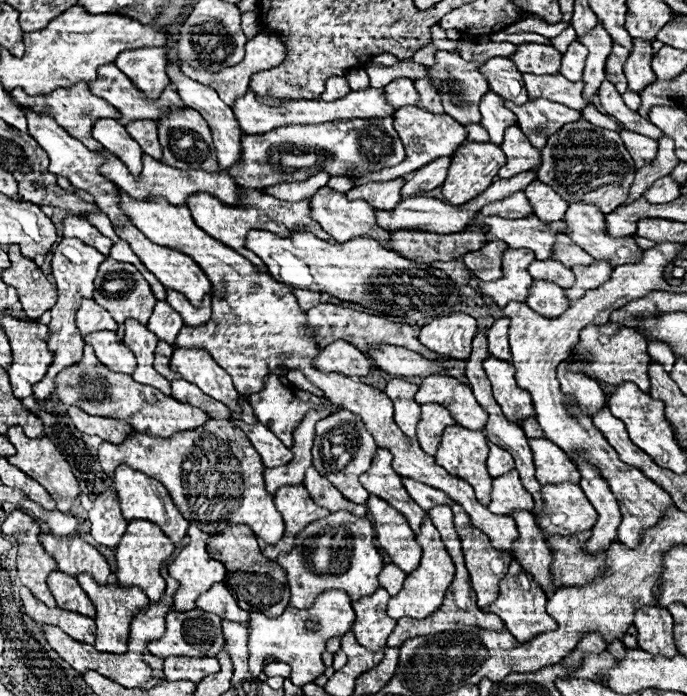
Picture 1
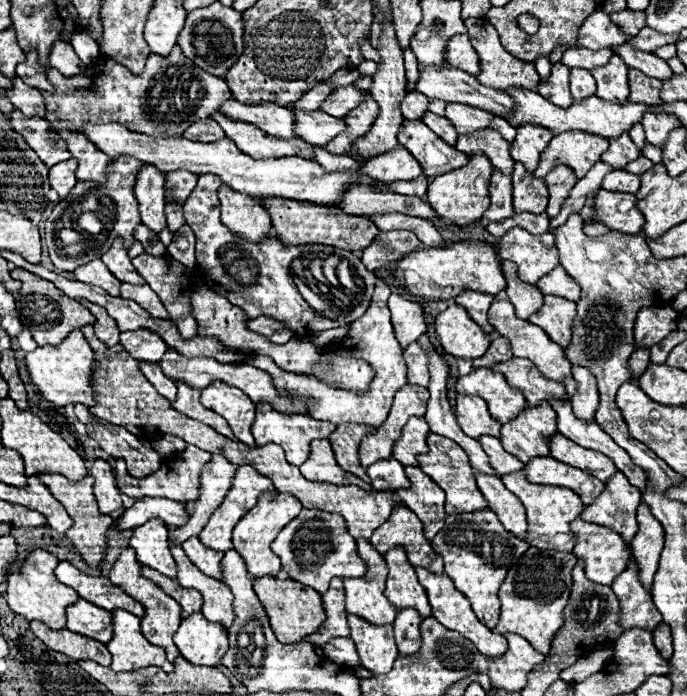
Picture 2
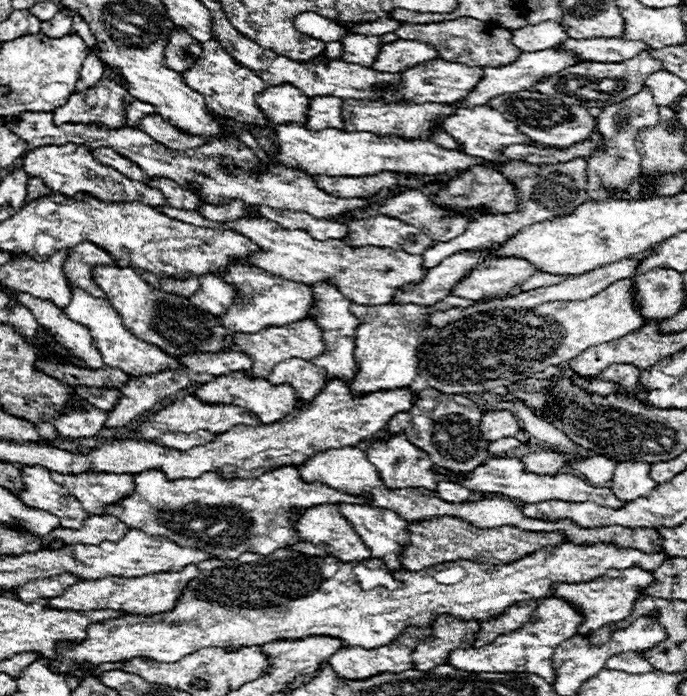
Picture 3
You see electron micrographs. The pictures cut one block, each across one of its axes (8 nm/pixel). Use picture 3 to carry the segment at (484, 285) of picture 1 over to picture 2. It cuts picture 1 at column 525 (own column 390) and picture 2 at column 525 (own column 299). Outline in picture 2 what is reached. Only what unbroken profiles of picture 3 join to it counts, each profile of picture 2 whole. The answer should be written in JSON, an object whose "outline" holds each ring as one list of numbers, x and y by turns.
{"outline":[[518,226,510,228,498,240,498,254,502,260,516,262,520,280,528,284,536,284,558,266,558,250,552,232,530,234]]}

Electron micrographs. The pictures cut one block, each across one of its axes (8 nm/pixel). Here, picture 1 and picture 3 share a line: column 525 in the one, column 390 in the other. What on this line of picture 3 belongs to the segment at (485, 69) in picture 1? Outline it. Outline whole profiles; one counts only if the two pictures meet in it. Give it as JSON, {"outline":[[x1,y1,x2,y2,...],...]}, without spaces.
{"outline":[[428,60,422,62,418,66,412,66,404,72,400,72,400,88,398,90,390,90,386,88,386,92,382,94,382,102,438,102,438,104,452,104,462,100,474,86,476,82,482,78,480,68,468,68,464,64,456,64,456,62,446,62,446,60]]}

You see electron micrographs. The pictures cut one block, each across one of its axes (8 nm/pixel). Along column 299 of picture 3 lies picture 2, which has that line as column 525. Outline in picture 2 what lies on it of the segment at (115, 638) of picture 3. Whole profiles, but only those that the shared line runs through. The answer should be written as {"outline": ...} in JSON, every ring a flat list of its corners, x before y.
{"outline":[[528,548,528,552,508,570,508,576,504,578,500,586,500,602,502,602,502,614,500,622,494,628,498,634,520,634,524,636,540,654,548,656,552,648,552,638,562,628,562,614,566,608,566,602,570,598,570,586,572,586,572,568,576,564,574,554,562,554,556,550,540,550,540,548]]}

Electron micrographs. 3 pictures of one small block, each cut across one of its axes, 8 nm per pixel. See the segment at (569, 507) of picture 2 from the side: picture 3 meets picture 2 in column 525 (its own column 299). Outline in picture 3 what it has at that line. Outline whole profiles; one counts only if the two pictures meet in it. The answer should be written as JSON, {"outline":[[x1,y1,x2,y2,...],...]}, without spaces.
{"outline":[[280,466,272,468,258,478,222,478,218,472,206,472,200,478,178,478,168,480,162,470,144,470,140,474,134,474,134,492,126,498,122,498,116,504,106,506,106,514,116,516,130,528,138,528,150,536,164,536,176,542,178,546,194,546,198,550,208,552,216,560,236,560,244,552,254,554,272,554,278,548,292,546,300,538,296,536,294,528,288,522,288,510,292,506,308,508,316,504,336,504,336,502,348,502,348,504,366,504,366,498,358,498,346,492,338,492,334,488,328,488,320,482,304,482,300,478,300,472,294,466]]}

